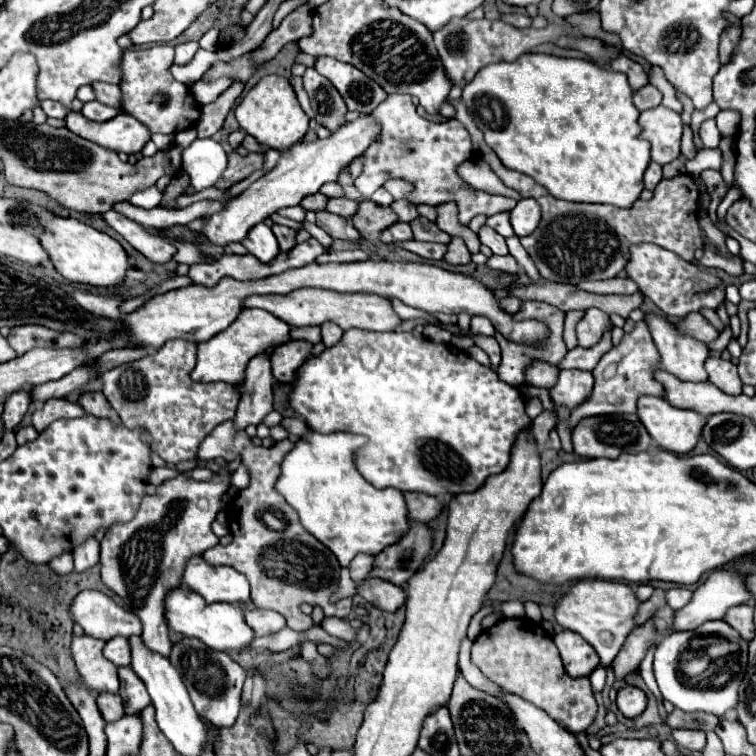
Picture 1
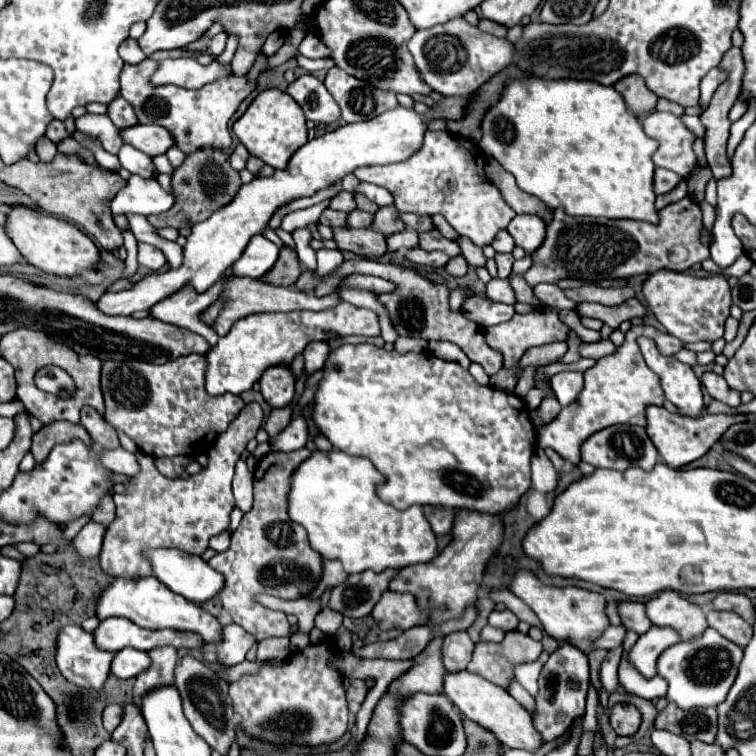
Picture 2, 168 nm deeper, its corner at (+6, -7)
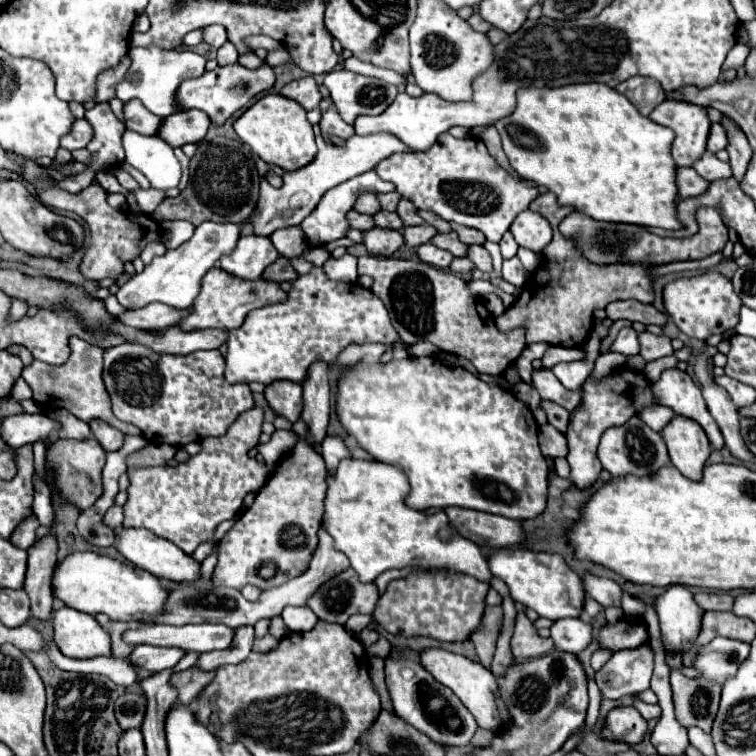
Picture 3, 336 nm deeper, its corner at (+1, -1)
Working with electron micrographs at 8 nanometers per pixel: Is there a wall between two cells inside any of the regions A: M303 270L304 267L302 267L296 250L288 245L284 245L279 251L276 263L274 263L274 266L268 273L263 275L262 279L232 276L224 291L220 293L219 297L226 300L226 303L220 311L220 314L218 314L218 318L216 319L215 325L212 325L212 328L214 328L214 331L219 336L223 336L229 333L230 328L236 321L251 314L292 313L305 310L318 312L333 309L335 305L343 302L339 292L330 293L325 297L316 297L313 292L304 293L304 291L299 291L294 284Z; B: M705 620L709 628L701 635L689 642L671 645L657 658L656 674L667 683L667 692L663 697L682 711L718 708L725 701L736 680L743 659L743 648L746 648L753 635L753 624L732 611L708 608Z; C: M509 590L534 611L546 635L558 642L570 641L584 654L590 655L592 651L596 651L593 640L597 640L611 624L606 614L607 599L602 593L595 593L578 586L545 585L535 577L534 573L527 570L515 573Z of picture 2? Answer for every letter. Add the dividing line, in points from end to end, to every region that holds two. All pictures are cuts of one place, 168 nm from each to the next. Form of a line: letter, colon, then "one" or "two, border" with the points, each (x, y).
A: two, border (262, 279), (276, 285), (286, 286), (293, 284)
B: two, border (709, 628), (717, 630), (726, 638), (743, 647)
C: one

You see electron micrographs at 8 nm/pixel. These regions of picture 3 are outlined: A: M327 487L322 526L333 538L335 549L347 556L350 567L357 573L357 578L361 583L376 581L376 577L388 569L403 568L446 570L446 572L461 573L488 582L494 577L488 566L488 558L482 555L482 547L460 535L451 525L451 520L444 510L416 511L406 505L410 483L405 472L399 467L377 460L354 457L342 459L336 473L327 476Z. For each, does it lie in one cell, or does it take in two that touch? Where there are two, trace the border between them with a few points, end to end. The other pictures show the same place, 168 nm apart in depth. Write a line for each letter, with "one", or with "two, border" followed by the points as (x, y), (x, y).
A: one

